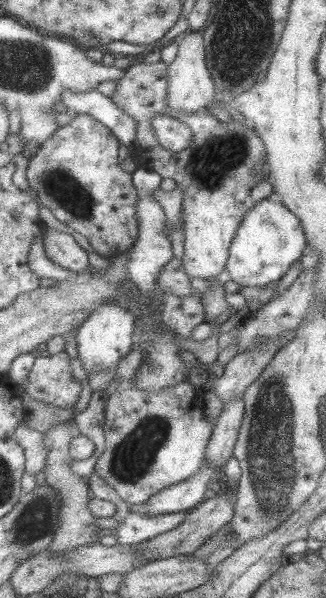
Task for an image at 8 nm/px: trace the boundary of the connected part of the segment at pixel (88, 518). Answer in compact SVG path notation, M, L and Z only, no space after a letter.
M70 422L45 433L45 435L47 435L47 445L51 449L49 462L47 462L47 467L45 468L47 483L53 485L55 489L59 489L59 493L63 495L63 505L65 505L63 516L61 516L61 524L59 524L59 530L57 530L56 542L47 548L47 551L63 555L63 551L67 553L67 551L73 551L77 547L110 541L109 530L103 530L96 526L97 516L93 514L92 508L89 508L89 503L94 498L89 479L76 474L71 469L71 462L75 460L72 452L73 439L77 435L72 434Z

